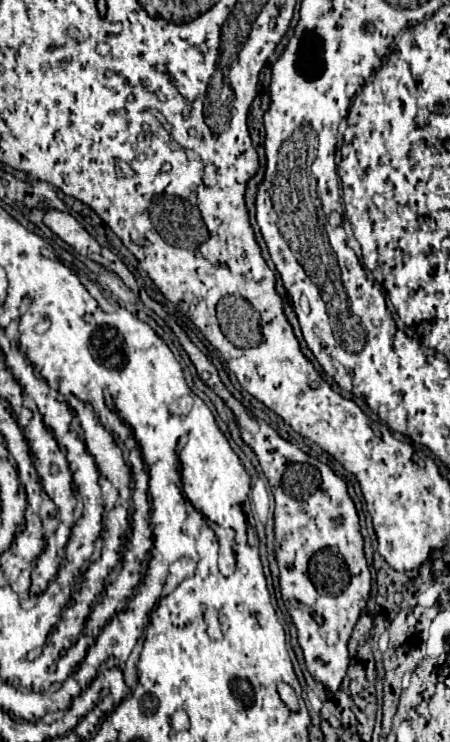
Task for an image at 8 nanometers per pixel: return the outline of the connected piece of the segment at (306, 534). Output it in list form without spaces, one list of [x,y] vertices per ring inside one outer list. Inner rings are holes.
[[[48,210],[44,216],[44,224],[66,244],[70,244],[78,254],[88,256],[90,260],[102,264],[104,268],[112,268],[124,284],[139,296],[144,305],[166,322],[178,338],[184,352],[188,354],[188,358],[192,360],[192,364],[196,366],[196,372],[202,378],[202,382],[210,386],[224,400],[224,404],[234,412],[236,424],[240,428],[240,436],[256,454],[276,500],[274,554],[280,572],[278,574],[280,594],[284,596],[286,610],[298,630],[298,644],[302,646],[306,668],[316,682],[324,684],[328,692],[336,692],[348,668],[348,650],[346,650],[348,638],[370,596],[370,570],[362,550],[358,514],[352,498],[348,496],[346,482],[338,478],[324,462],[304,454],[294,444],[276,436],[276,432],[266,422],[256,420],[226,390],[214,364],[190,342],[187,334],[163,307],[139,286],[133,274],[126,270],[122,260],[110,250],[102,248],[70,214],[60,210]],[[310,558],[312,558],[312,572],[310,572]]]

